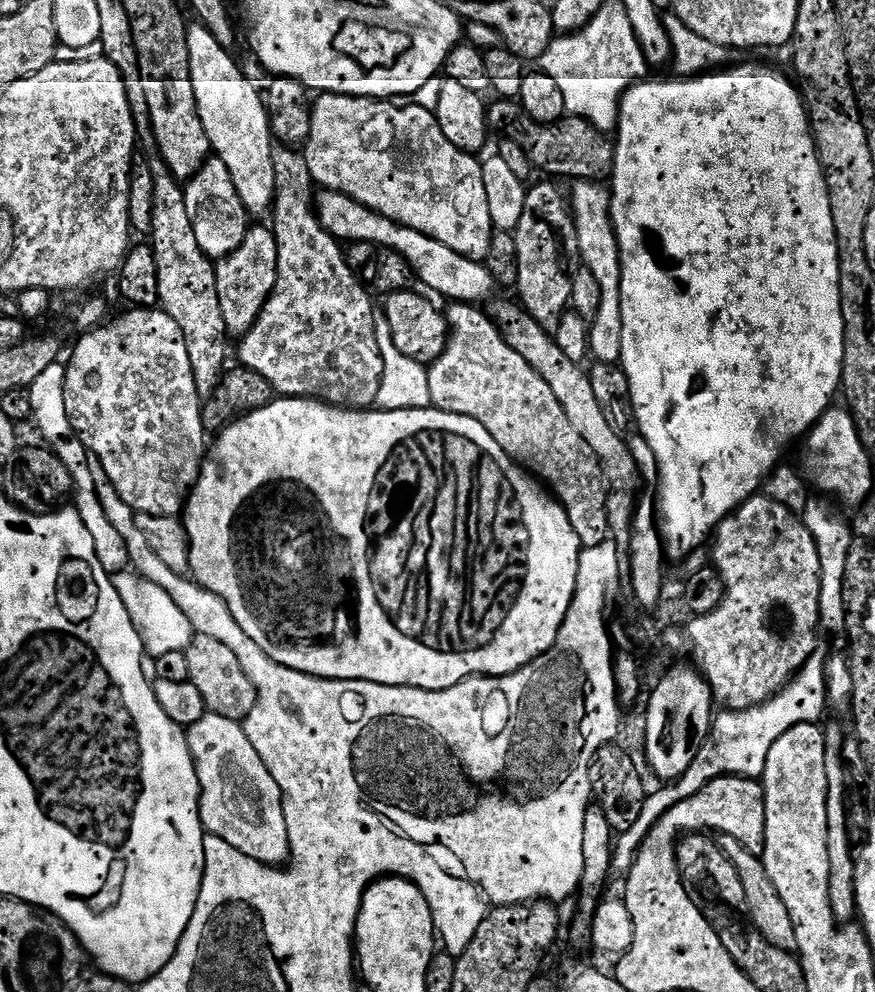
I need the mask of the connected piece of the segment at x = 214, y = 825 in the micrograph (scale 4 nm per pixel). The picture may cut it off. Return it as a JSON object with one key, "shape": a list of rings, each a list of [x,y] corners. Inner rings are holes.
{"shape":[[[206,714],[198,722],[187,725],[186,731],[200,783],[200,821],[204,823],[205,833],[222,838],[222,842],[230,842],[230,846],[234,846],[234,850],[242,850],[246,858],[261,860],[269,866],[283,865],[289,854],[282,790],[278,790],[274,774],[266,770],[266,762],[262,762],[258,750],[254,750],[254,742],[246,738],[243,723]]]}

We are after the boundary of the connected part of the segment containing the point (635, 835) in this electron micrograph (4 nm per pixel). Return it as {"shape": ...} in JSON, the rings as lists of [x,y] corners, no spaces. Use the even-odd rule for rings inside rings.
{"shape":[[[817,654],[808,659],[790,683],[765,704],[741,712],[721,711],[721,716],[719,713],[713,719],[712,731],[709,732],[694,762],[690,762],[690,770],[686,770],[686,774],[682,774],[678,779],[660,786],[653,796],[652,793],[645,795],[642,814],[638,814],[638,822],[634,822],[630,830],[619,833],[614,844],[613,869],[620,874],[627,873],[632,867],[632,861],[639,851],[641,841],[660,821],[662,814],[666,814],[666,810],[670,810],[678,802],[698,794],[698,790],[707,786],[709,780],[717,780],[720,776],[763,777],[770,746],[774,746],[774,742],[778,742],[778,738],[782,738],[782,734],[786,734],[786,730],[794,726],[823,721],[824,707],[829,707],[829,704],[826,660],[823,655]]]}

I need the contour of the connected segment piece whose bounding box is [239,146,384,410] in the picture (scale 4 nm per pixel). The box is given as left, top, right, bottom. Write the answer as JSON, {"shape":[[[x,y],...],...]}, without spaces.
{"shape":[[[276,146],[272,150],[272,161],[274,162],[274,182],[276,183],[276,199],[270,209],[270,227],[276,236],[276,245],[278,246],[278,278],[262,314],[254,322],[254,326],[239,341],[240,360],[243,367],[254,370],[270,382],[273,393],[279,394],[284,398],[317,398],[323,403],[329,403],[332,407],[344,407],[349,410],[366,410],[373,407],[378,394],[378,386],[382,386],[382,358],[378,350],[378,338],[376,337],[376,318],[377,313],[372,312],[372,300],[368,289],[364,288],[358,278],[350,270],[350,266],[344,261],[344,248],[341,241],[335,236],[331,236],[324,227],[321,226],[320,220],[316,217],[314,207],[314,181],[310,170],[306,166],[306,158],[303,151],[297,150],[292,146]]]}

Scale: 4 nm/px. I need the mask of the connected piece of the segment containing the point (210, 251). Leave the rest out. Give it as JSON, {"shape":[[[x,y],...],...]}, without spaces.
{"shape":[[[209,158],[200,167],[196,176],[183,185],[186,198],[186,214],[190,214],[190,226],[194,228],[194,238],[208,259],[219,262],[229,256],[242,244],[250,227],[250,217],[234,190],[234,182],[226,164],[221,160]]]}

